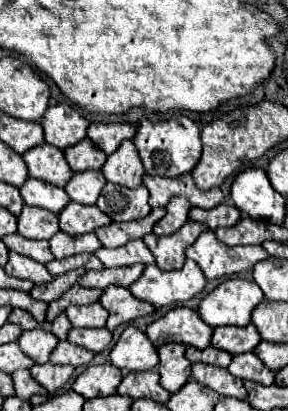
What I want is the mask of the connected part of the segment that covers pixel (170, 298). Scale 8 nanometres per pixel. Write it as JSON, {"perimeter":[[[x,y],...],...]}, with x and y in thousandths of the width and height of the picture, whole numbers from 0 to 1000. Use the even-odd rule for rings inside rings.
{"perimeter":[[[642,633],[635,652],[608,662],[566,662],[538,642],[503,647],[503,662],[448,696],[448,706],[469,725],[531,745],[601,745],[698,715],[712,686],[691,647],[670,633]]]}

